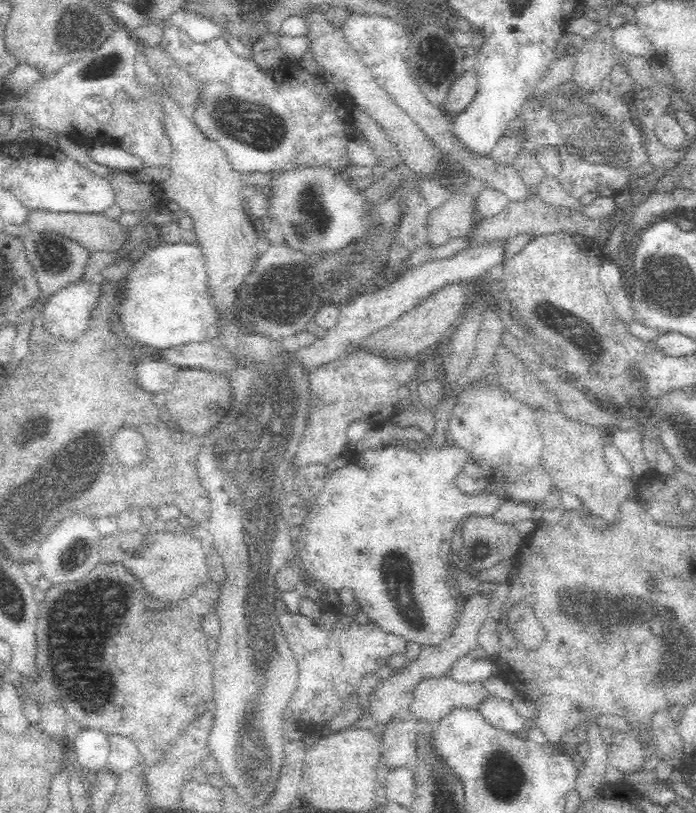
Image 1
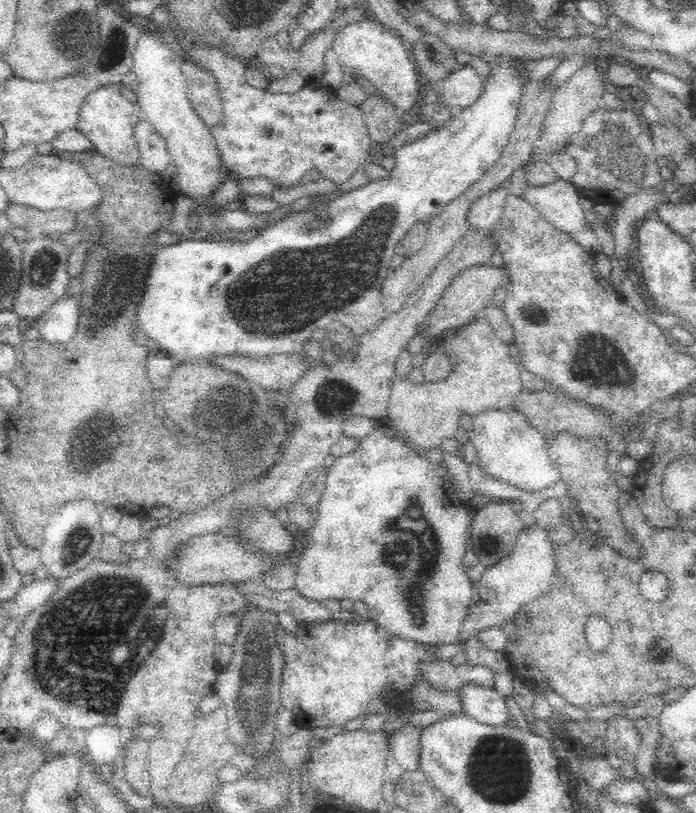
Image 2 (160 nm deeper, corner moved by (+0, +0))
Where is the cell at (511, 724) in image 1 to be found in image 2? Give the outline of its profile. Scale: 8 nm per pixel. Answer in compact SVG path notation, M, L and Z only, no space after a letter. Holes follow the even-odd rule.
M466 685L463 687L462 700L464 711L482 724L494 727L514 725L505 696L493 687Z

